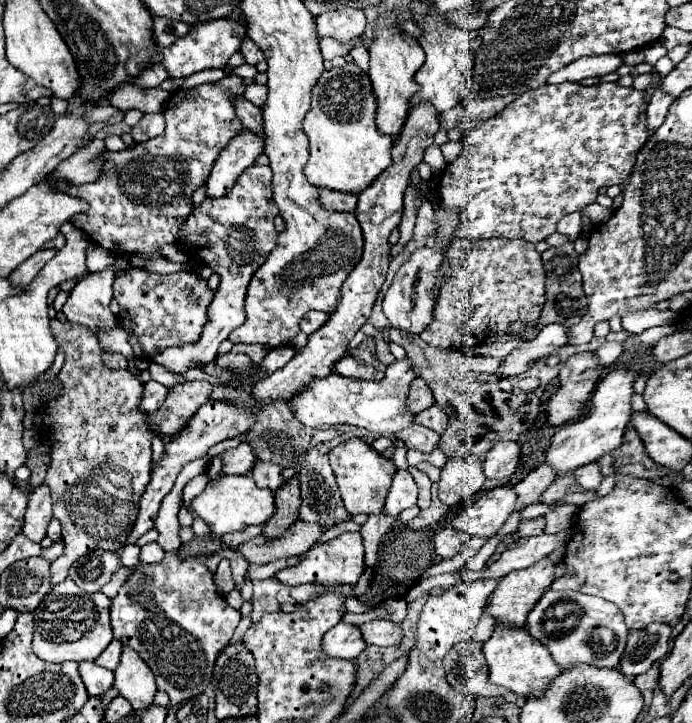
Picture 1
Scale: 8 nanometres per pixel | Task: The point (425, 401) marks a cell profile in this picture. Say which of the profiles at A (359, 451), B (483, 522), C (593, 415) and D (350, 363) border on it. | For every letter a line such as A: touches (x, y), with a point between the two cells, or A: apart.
A: apart
B: apart
C: apart
D: apart

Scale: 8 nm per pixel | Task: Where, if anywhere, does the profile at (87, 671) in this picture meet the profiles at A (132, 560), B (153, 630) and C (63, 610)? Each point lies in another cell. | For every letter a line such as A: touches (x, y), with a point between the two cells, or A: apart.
A: apart
B: apart
C: touches (86, 660)

